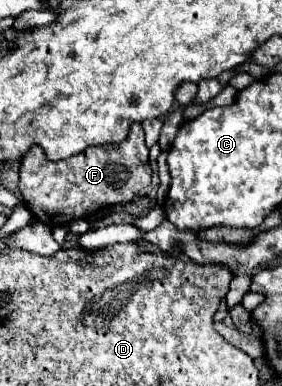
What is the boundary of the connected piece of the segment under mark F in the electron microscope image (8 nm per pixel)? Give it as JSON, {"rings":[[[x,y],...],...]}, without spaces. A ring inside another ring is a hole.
{"rings":[[[140,123],[132,125],[132,131],[128,137],[118,145],[104,145],[104,147],[86,147],[82,153],[62,159],[62,161],[48,161],[44,157],[44,151],[40,147],[32,147],[20,165],[20,193],[24,199],[24,205],[30,209],[30,213],[44,223],[46,227],[62,227],[70,225],[74,219],[90,217],[110,205],[118,203],[130,203],[134,197],[140,195],[142,189],[150,185],[150,161],[148,161],[148,147],[144,145],[144,131]]]}

